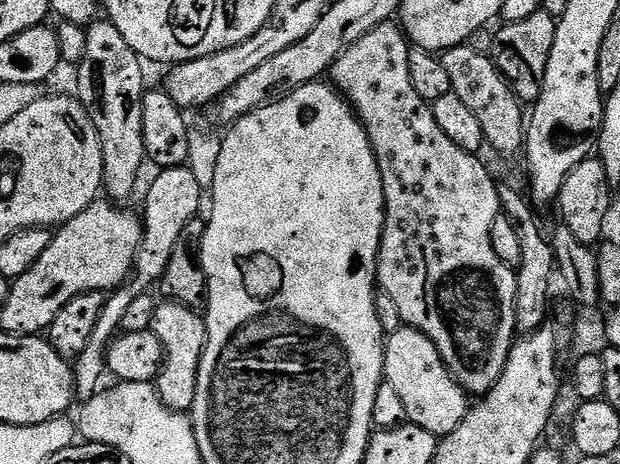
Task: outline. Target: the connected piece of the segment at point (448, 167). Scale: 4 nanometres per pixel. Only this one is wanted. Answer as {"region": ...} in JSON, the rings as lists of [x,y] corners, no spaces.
{"region":[[[398,24],[378,25],[373,27],[373,31],[369,31],[369,35],[361,35],[361,39],[357,39],[357,43],[350,45],[331,64],[329,77],[335,88],[350,101],[356,117],[369,135],[369,143],[373,147],[373,151],[377,155],[377,163],[381,167],[381,183],[385,187],[385,227],[381,235],[381,247],[379,248],[377,271],[375,272],[378,288],[397,302],[397,308],[401,311],[404,326],[420,329],[422,333],[427,334],[428,339],[437,347],[445,367],[453,375],[453,379],[458,385],[468,395],[485,395],[494,387],[497,379],[501,379],[511,354],[511,346],[517,340],[515,323],[515,312],[517,311],[516,270],[510,269],[508,265],[501,263],[501,259],[497,259],[497,251],[493,251],[491,239],[493,223],[501,215],[499,185],[497,181],[491,178],[490,171],[479,162],[480,158],[476,154],[461,151],[461,147],[457,147],[457,143],[453,143],[453,139],[449,139],[449,135],[445,135],[445,131],[441,131],[441,127],[437,127],[437,119],[433,119],[433,111],[429,102],[421,99],[421,95],[417,95],[417,91],[413,91],[413,79],[409,79],[409,51],[411,48],[407,34]]]}

